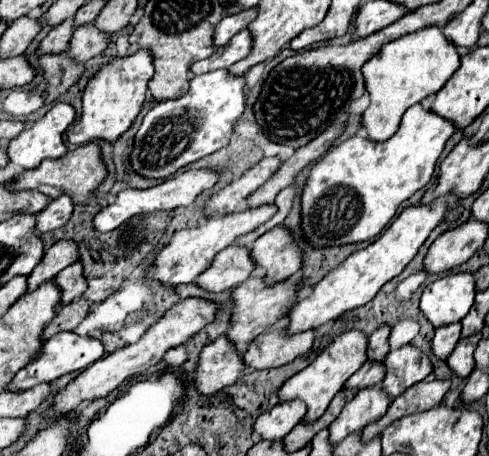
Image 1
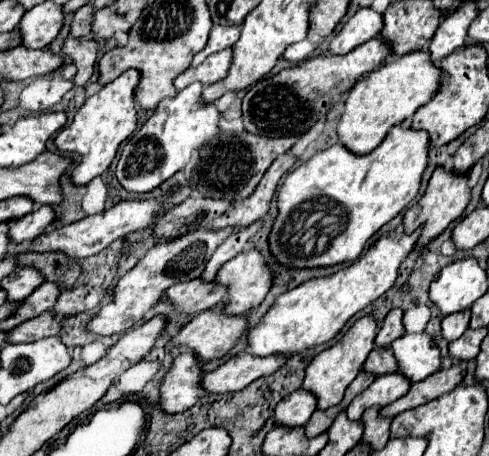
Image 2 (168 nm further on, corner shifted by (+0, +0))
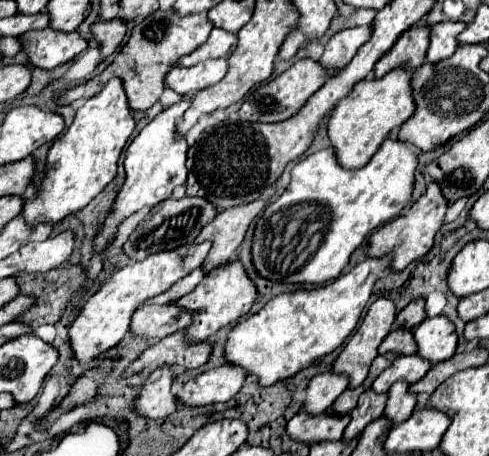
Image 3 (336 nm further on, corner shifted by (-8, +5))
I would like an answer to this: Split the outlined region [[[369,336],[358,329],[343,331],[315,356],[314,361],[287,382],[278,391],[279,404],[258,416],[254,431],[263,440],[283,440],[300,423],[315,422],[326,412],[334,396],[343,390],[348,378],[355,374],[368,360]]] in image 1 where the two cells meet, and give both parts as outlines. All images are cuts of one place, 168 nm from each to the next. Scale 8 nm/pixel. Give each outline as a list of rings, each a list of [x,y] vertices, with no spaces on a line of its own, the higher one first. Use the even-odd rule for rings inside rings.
[[[358,329],[343,331],[315,356],[314,361],[287,382],[278,391],[279,399],[301,400],[307,407],[303,423],[315,422],[326,412],[334,396],[343,390],[348,378],[355,374],[368,360],[367,347],[369,336]]]
[[[301,400],[280,401],[271,410],[258,416],[254,431],[260,434],[263,440],[283,440],[306,416],[307,407]]]

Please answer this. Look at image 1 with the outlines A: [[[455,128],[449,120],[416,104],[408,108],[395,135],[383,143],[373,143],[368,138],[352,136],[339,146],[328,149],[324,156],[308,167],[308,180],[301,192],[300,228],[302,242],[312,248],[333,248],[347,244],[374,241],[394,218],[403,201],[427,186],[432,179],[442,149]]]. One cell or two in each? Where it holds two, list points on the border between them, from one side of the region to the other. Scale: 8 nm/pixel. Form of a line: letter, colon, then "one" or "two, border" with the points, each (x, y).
A: one

